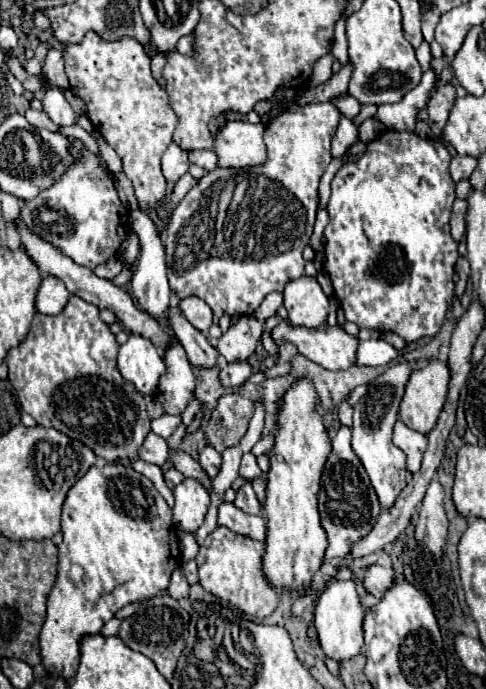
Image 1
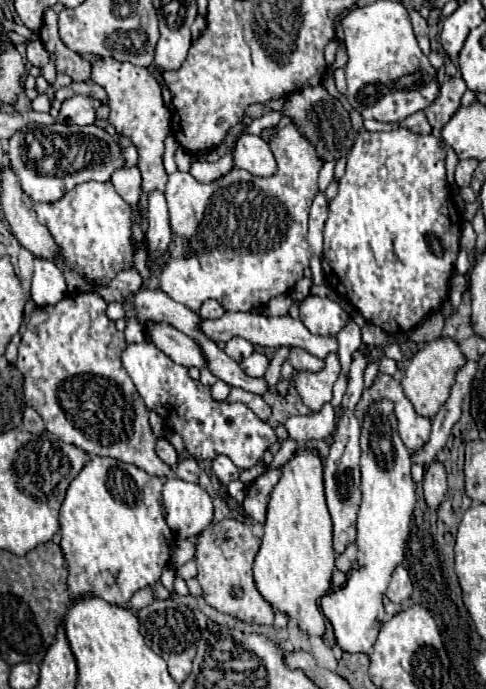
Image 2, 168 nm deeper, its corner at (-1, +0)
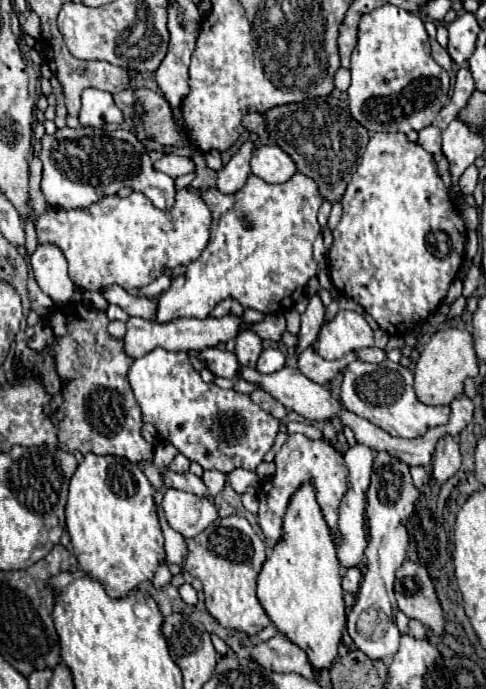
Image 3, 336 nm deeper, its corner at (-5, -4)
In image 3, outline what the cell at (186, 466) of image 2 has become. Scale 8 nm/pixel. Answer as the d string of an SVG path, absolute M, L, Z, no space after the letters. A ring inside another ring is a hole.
M206 470L204 476L202 476L202 480L208 486L208 490L210 490L212 496L220 494L224 490L224 486L226 486L226 474L218 472L218 470Z

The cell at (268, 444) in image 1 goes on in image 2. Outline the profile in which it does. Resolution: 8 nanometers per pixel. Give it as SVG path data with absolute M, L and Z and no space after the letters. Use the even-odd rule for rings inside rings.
M328 402L318 412L310 412L306 416L292 416L284 422L284 428L288 430L288 436L296 442L312 442L312 440L330 438L330 434L336 428L334 408Z

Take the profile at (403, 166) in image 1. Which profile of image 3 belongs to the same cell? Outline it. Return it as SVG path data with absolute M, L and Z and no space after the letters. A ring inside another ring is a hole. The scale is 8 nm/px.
M380 132L370 138L364 158L342 198L342 220L332 234L334 246L328 254L328 270L336 290L356 300L390 336L396 336L402 326L408 328L412 322L428 318L442 304L462 264L466 242L464 220L450 204L432 154L420 144L410 144L400 132Z

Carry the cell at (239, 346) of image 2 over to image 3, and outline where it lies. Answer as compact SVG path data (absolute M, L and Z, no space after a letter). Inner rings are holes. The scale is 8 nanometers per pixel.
M242 332L236 338L236 356L242 366L254 368L260 352L262 352L262 338L256 332Z

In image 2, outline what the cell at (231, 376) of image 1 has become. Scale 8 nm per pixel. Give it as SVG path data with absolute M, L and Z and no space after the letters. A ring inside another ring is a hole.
M254 352L250 358L246 358L246 360L240 362L240 368L242 368L242 370L246 372L246 376L250 376L250 378L262 378L264 372L266 372L266 368L268 368L268 360L266 360L264 354Z

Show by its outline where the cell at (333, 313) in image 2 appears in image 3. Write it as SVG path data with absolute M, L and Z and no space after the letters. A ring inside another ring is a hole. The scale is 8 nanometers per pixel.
M340 310L330 324L324 324L318 336L318 354L326 360L342 358L346 352L374 346L374 332L360 316L352 310Z

